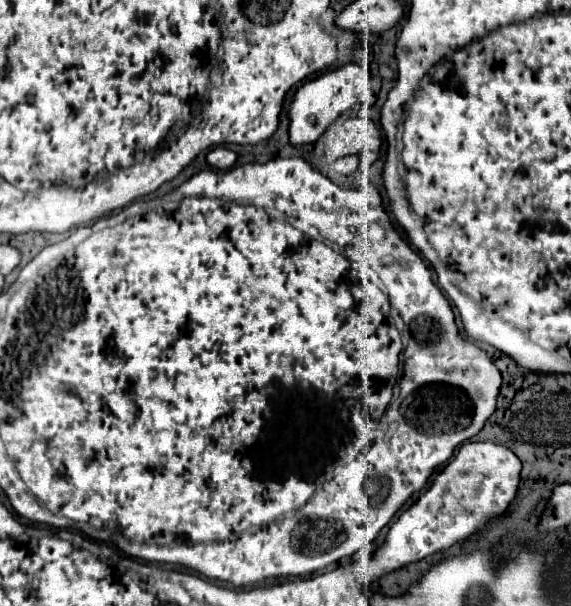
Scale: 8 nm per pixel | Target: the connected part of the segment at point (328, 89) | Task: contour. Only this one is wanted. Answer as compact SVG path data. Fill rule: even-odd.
M351 62L351 64L339 66L335 70L329 70L317 78L305 82L303 86L299 86L299 90L293 98L291 110L289 110L291 144L313 144L313 142L317 142L319 136L329 128L329 124L333 120L337 120L345 110L349 110L357 102L357 98L363 90L363 84L367 80L369 80L369 68L361 66L357 62Z

